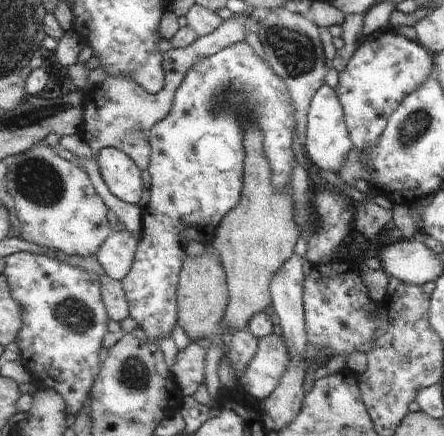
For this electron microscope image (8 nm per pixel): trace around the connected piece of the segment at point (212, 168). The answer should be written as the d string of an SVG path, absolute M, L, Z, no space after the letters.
M244 41L231 44L224 47L219 51L216 51L213 55L201 58L201 61L188 71L180 88L176 91L175 101L171 113L159 124L155 125L150 131L150 142L152 145L152 154L150 157L150 166L148 171L151 175L151 199L147 208L143 212L143 229L142 239L137 248L135 261L132 265L132 270L129 275L122 281L123 287L126 291L126 298L129 302L130 317L135 318L141 329L143 329L147 339L149 341L156 342L165 338L171 338L175 326L178 325L178 283L180 282L180 273L184 266L184 259L189 256L187 253L187 245L189 243L195 243L195 241L201 243L201 245L209 245L215 231L219 228L219 223L223 221L223 217L236 206L239 202L242 191L242 177L243 177L243 161L244 161L244 148L243 148L243 133L244 123L249 122L254 126L257 126L261 133L264 135L263 150L265 157L267 158L270 169L270 180L272 186L280 192L281 190L289 191L288 181L290 178L292 163L295 162L293 151L291 151L291 141L293 141L293 127L294 121L294 107L290 100L287 88L283 83L283 80L274 73L274 71L263 62L260 57L257 57L253 50Z

